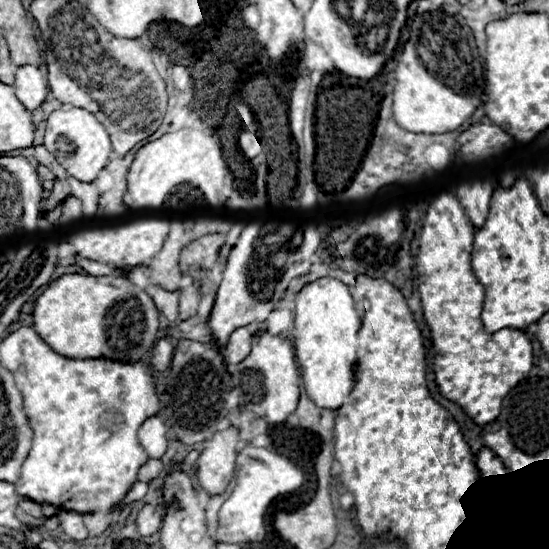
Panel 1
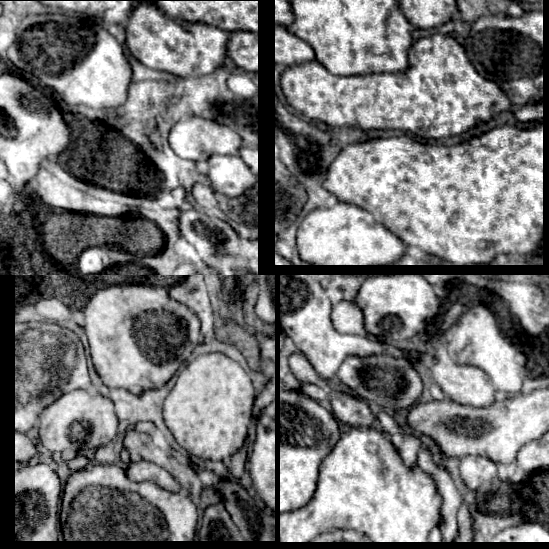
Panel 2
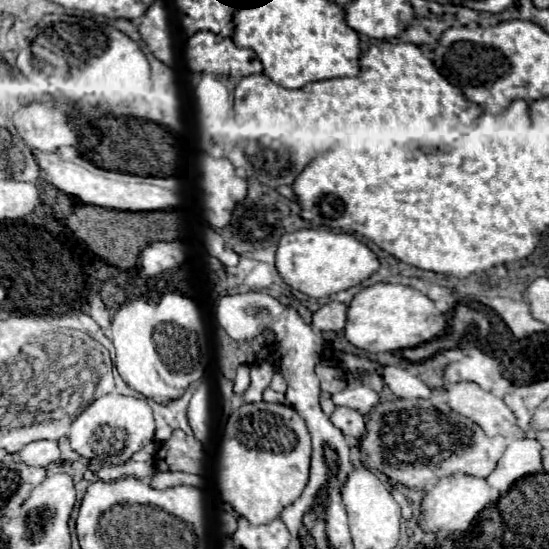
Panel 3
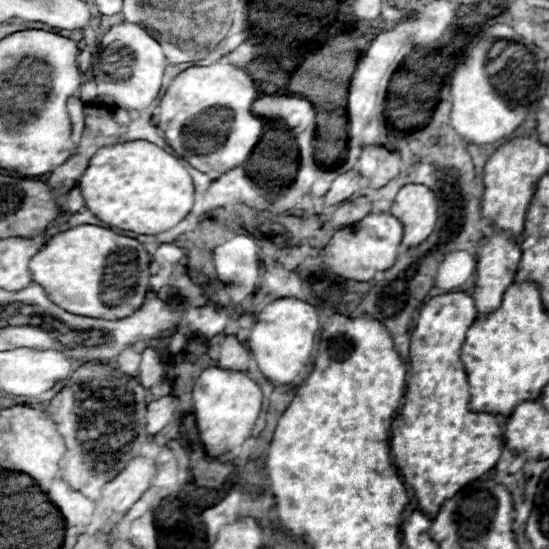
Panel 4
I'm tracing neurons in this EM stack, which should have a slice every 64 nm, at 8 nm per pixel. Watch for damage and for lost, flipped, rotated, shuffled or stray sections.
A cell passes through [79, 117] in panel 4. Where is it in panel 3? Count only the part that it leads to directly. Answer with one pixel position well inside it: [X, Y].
[163, 480]

